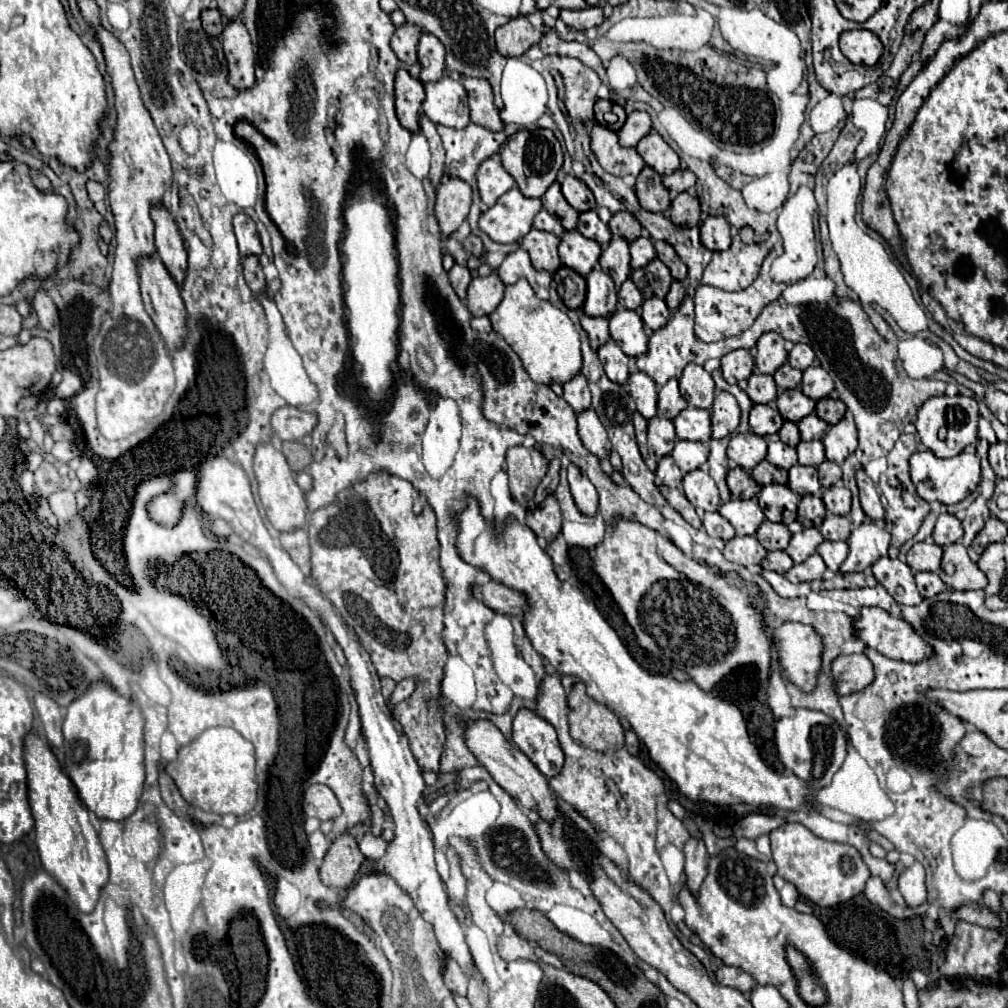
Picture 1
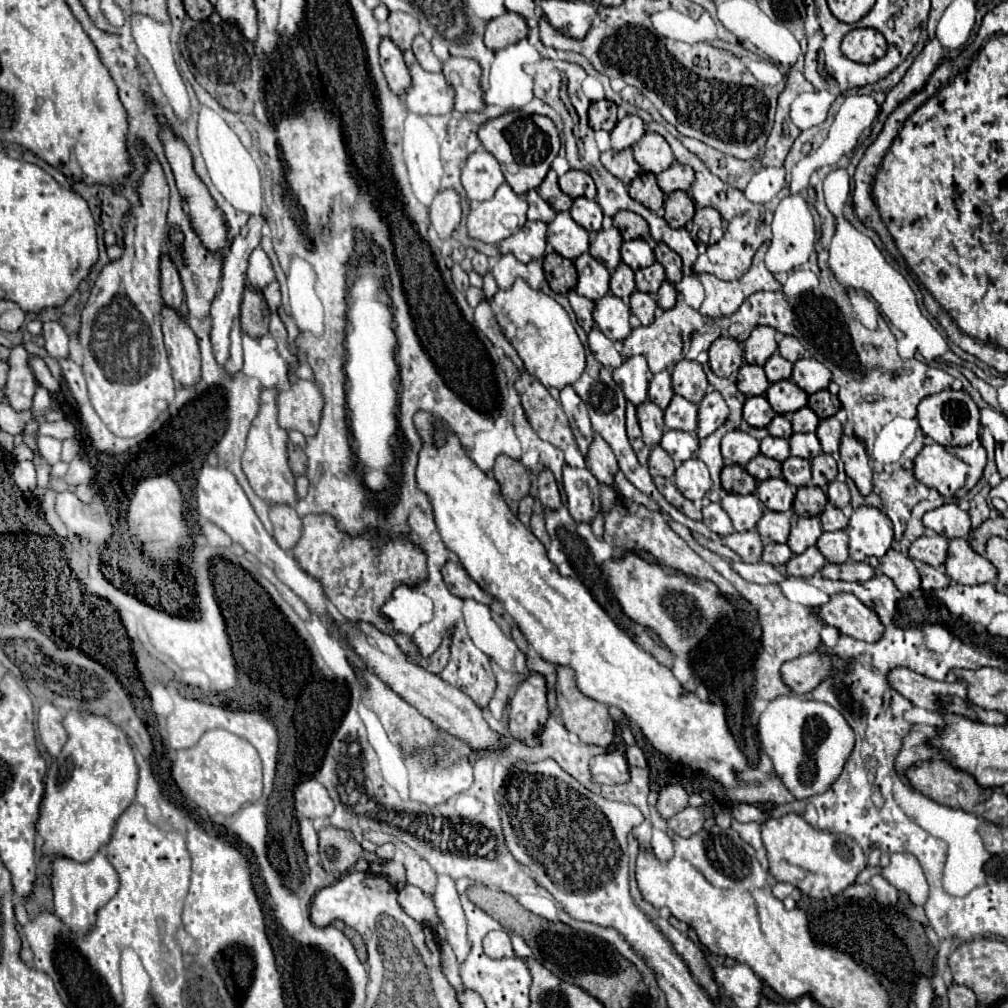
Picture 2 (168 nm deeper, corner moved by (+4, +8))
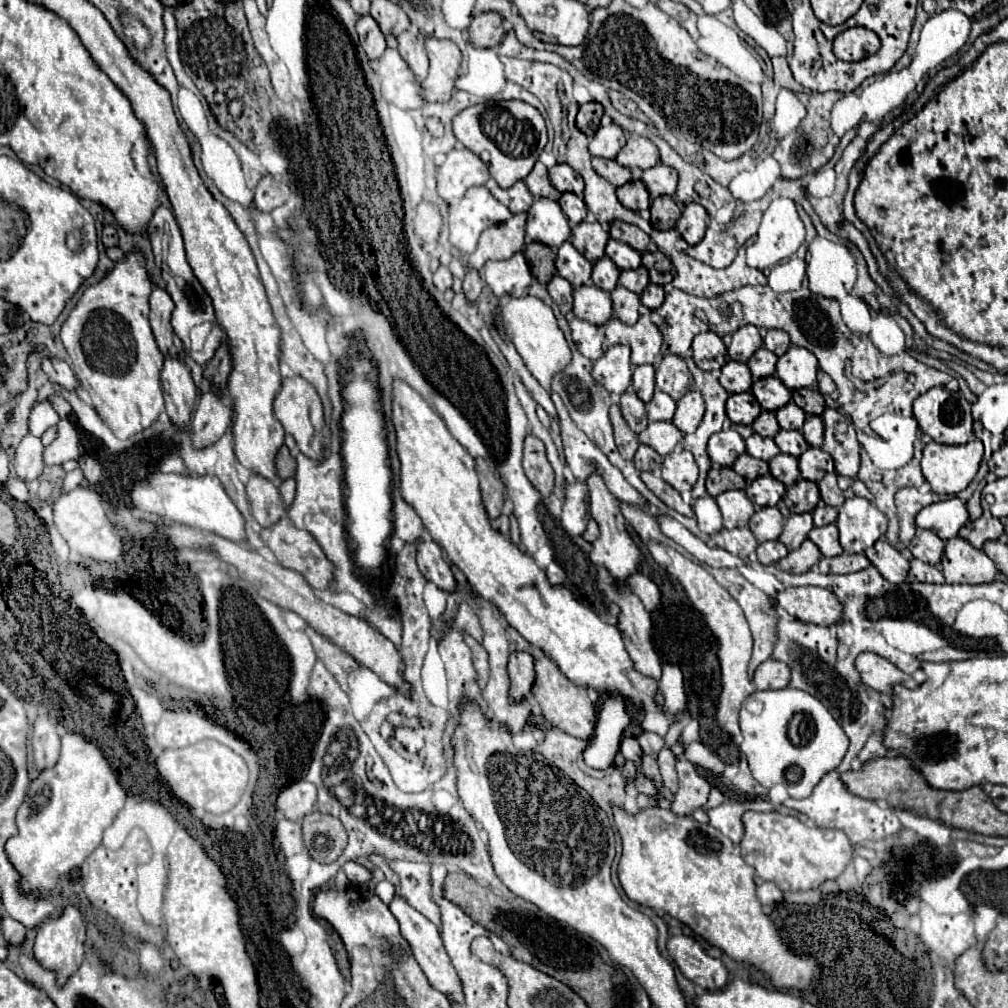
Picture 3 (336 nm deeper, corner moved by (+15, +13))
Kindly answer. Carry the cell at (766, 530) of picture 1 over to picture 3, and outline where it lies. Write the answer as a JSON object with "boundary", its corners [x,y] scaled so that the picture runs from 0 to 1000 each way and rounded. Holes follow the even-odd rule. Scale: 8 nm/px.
{"boundary":[[[753,503],[743,517],[743,525],[753,539],[773,535],[777,527],[777,511],[771,503]]]}

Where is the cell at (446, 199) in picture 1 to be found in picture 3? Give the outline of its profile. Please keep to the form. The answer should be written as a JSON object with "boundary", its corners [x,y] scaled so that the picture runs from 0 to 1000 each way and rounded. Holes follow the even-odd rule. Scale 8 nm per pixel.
{"boundary":[[[426,199],[416,201],[414,213],[412,213],[412,229],[416,231],[416,235],[422,241],[428,241],[436,235],[438,221],[439,221],[439,217],[438,217],[436,205],[432,201],[426,201]]]}

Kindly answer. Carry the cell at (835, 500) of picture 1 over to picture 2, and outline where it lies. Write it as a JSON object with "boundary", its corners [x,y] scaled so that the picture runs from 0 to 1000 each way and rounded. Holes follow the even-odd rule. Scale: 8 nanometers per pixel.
{"boundary":[[[831,476],[823,478],[823,482],[821,482],[821,498],[825,502],[833,504],[833,506],[839,504],[843,500],[843,486],[841,486],[841,482],[837,478],[831,478]]]}

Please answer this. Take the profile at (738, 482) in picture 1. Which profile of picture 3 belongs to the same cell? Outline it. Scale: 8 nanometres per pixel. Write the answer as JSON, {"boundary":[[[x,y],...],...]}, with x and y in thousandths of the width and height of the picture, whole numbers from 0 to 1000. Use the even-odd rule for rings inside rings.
{"boundary":[[[707,461],[701,471],[701,489],[711,493],[711,489],[717,489],[721,485],[739,485],[739,475],[725,463]]]}

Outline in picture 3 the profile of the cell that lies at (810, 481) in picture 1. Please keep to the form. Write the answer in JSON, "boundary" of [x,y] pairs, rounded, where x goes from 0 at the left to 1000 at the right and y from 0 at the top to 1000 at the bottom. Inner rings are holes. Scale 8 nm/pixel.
{"boundary":[[[773,449],[763,457],[763,469],[773,475],[777,481],[787,481],[793,475],[793,463],[791,463],[791,455],[787,451],[779,451]]]}

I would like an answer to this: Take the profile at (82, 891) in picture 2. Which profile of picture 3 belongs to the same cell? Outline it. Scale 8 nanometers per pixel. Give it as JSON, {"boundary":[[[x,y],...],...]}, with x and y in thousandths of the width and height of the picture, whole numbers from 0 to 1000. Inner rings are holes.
{"boundary":[[[68,898],[63,902],[63,906],[57,912],[47,912],[39,922],[35,930],[35,949],[47,959],[57,963],[59,975],[64,973],[64,969],[72,967],[76,959],[80,957],[84,947],[84,916],[82,906],[76,898]]]}

